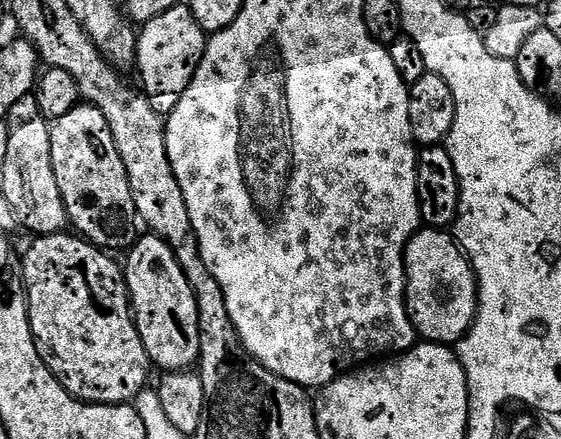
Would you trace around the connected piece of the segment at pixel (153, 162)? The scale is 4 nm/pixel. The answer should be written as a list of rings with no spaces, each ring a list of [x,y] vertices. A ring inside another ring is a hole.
[[[99,51],[88,52],[84,55],[85,71],[78,77],[79,91],[86,97],[87,103],[104,114],[104,119],[108,122],[108,133],[112,135],[112,147],[120,156],[124,173],[128,179],[130,194],[132,195],[131,207],[134,209],[135,215],[137,212],[144,219],[144,224],[148,227],[145,229],[149,233],[159,236],[172,248],[172,253],[176,255],[176,261],[180,264],[181,271],[184,271],[191,264],[188,256],[186,256],[186,250],[191,251],[194,246],[190,239],[192,228],[182,202],[181,190],[176,182],[176,176],[168,164],[168,155],[164,146],[164,120],[161,113],[155,112],[148,99],[135,87],[133,87],[134,89],[127,88],[120,81],[119,74],[114,69],[108,68],[102,56]]]

